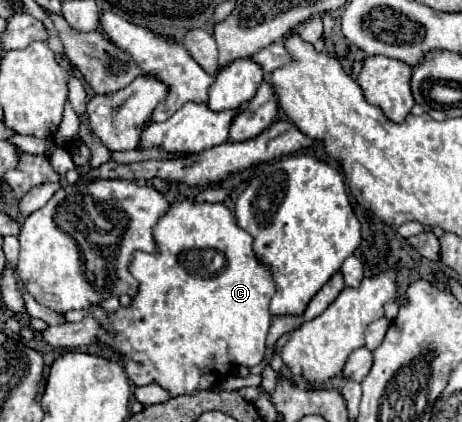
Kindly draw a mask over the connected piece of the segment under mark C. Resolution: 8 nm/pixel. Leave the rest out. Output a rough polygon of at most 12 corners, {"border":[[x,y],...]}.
{"border":[[176,199],[128,307],[22,327],[208,391],[266,353],[274,283],[222,203]]}

